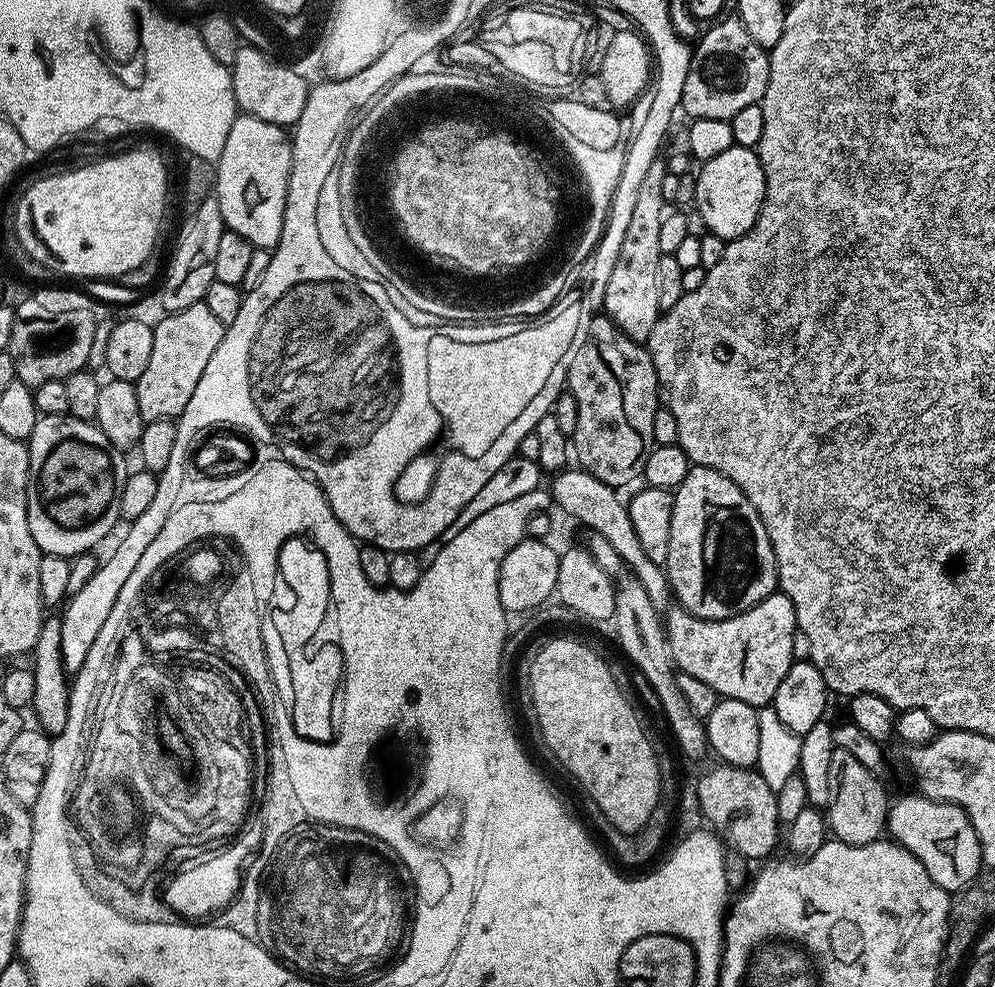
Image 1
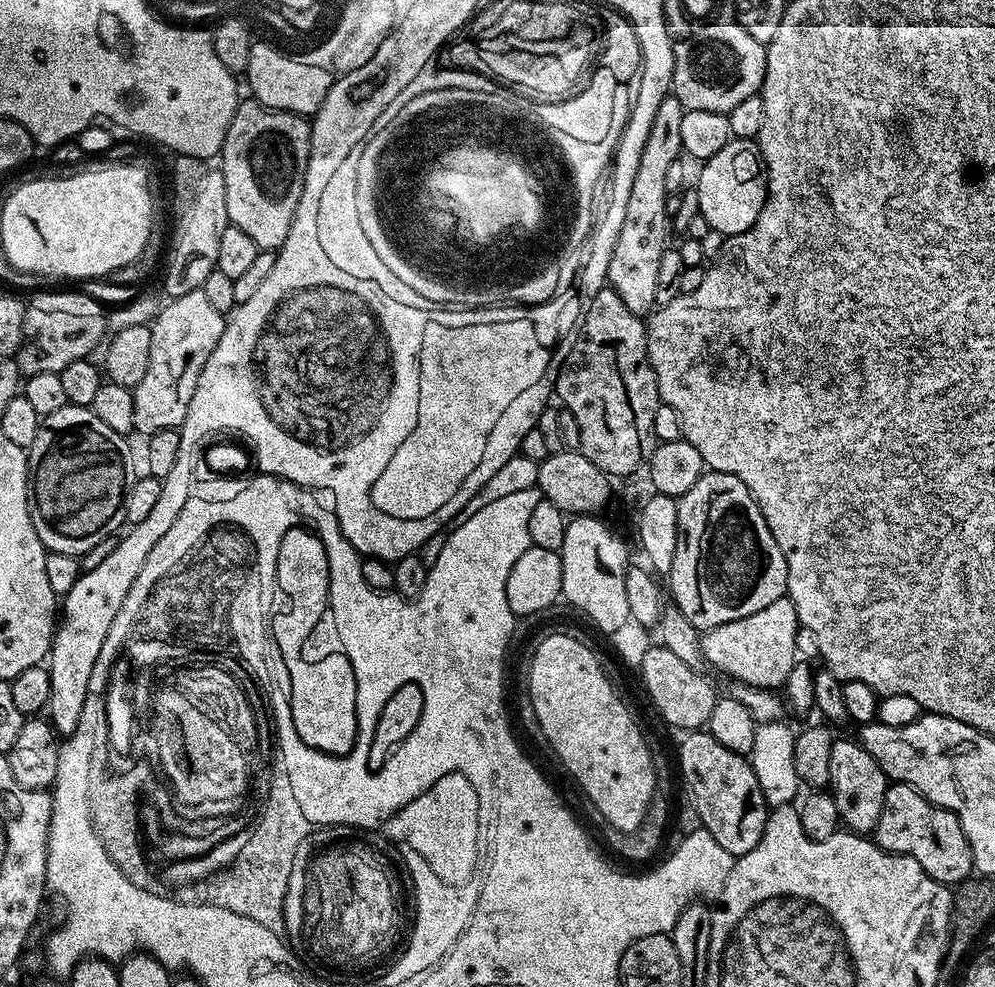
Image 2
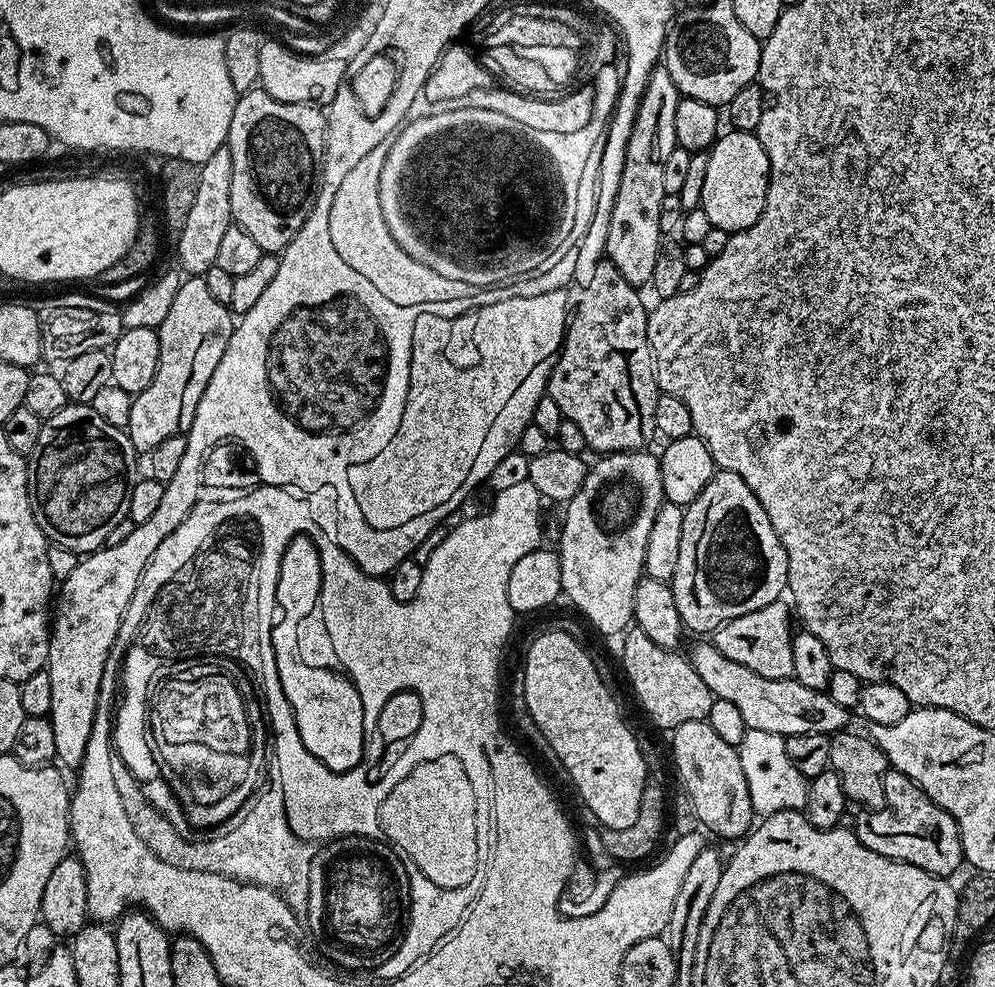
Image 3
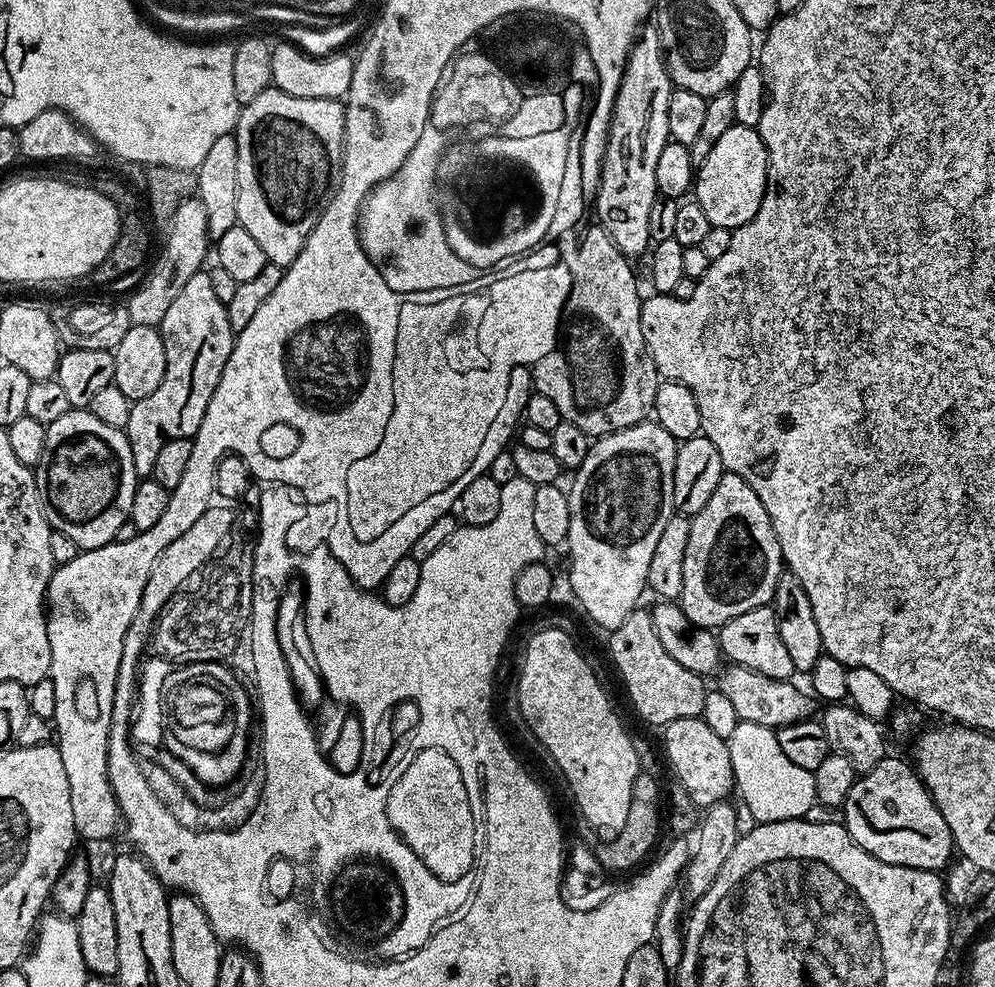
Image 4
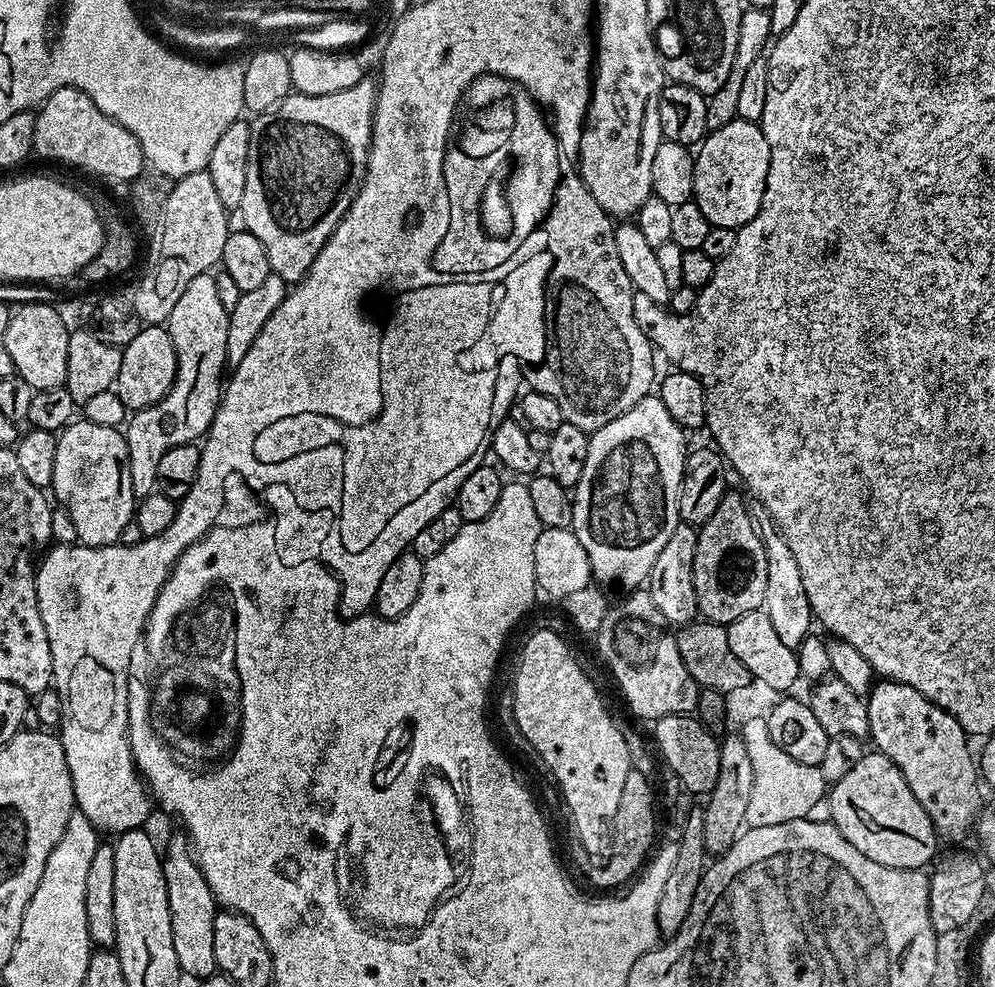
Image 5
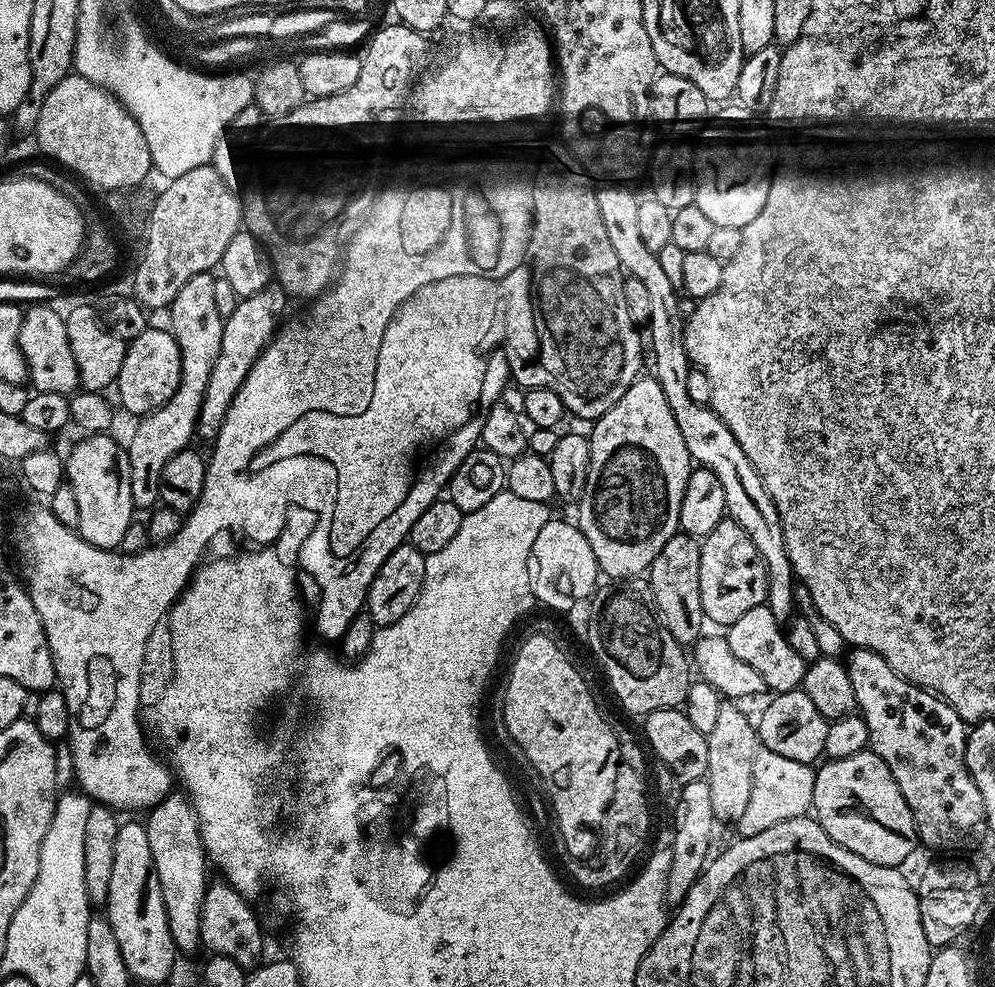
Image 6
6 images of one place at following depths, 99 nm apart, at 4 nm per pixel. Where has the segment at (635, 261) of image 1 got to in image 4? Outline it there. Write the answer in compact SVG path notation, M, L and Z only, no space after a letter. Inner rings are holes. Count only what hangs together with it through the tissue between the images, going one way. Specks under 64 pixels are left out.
M645 27L633 43L628 53L628 63L624 66L624 77L620 80L620 89L612 105L612 124L608 128L608 145L604 151L604 165L600 171L600 187L594 197L594 208L599 227L608 231L608 236L622 250L622 254L635 258L649 251L653 243L652 211L658 201L658 178L654 178L658 158L662 150L670 142L668 134L668 111L670 110L670 94L673 83L668 77L668 66L664 55L664 46L660 43L660 33L655 27Z

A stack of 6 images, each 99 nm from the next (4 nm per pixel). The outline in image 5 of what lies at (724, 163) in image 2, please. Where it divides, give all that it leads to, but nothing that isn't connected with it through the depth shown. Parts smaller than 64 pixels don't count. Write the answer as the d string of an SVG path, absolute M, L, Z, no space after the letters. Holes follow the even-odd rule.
M737 118L705 135L694 156L694 199L713 226L741 228L750 222L750 218L754 218L754 214L758 214L766 186L771 149L759 123L751 120Z

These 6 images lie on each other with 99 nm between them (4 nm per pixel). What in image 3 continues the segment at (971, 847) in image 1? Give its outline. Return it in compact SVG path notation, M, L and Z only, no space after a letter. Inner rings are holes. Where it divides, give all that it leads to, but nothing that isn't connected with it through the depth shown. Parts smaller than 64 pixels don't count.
M889 770L884 779L884 806L872 811L864 810L859 813L854 831L856 837L870 850L882 854L891 860L901 860L907 864L918 866L935 876L951 877L951 872L956 872L960 864L965 863L960 831L954 818L946 810L942 810L924 793L906 774Z

